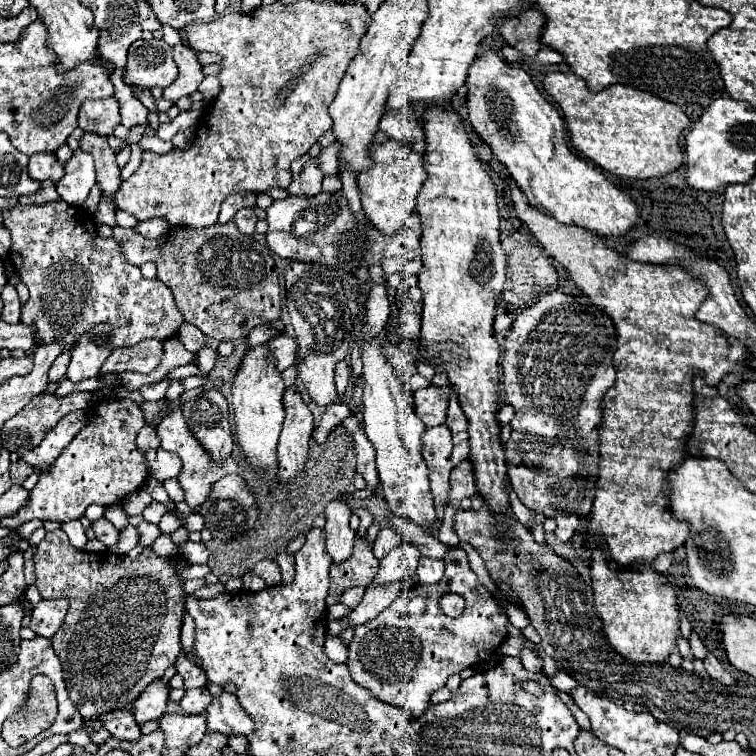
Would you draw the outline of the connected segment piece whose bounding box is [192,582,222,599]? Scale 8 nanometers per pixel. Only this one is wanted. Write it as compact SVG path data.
M219 582L216 584L207 584L206 587L196 590L192 595L201 599L214 598L221 591L220 585L222 584Z

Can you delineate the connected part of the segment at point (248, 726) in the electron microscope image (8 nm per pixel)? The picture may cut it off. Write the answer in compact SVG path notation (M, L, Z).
M223 693L211 701L207 707L207 733L225 733L225 735L251 735L253 719L239 705L235 695Z

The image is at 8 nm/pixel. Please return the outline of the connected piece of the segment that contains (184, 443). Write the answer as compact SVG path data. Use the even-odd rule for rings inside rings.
M172 380L170 386L166 392L166 397L168 400L173 403L171 407L171 411L169 411L169 415L157 425L157 437L159 437L159 443L161 443L161 449L165 449L165 451L175 451L179 457L181 457L181 461L183 461L183 473L181 473L181 477L179 477L179 483L181 483L181 487L183 487L183 491L185 491L185 501L193 507L193 509L197 509L203 501L205 501L205 497L209 495L209 489L211 489L211 483L213 481L217 481L217 479L221 479L223 475L229 475L229 473L243 473L247 467L245 467L245 459L239 455L239 465L237 465L237 461L233 459L233 457L229 457L229 461L225 461L223 465L221 463L215 463L215 461L209 461L209 455L201 449L201 445L197 445L197 441L195 441L195 437L189 433L189 429L185 427L185 419L183 419L183 415L181 415L181 405L179 401L179 397L184 392L185 388L183 387L180 380Z

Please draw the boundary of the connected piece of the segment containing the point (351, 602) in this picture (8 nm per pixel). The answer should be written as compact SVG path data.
M351 587L351 589L347 589L347 591L343 591L341 595L341 599L339 599L339 603L343 603L343 605L347 605L347 607L357 607L359 605L359 601L363 599L363 593L365 593L365 589L363 587Z

